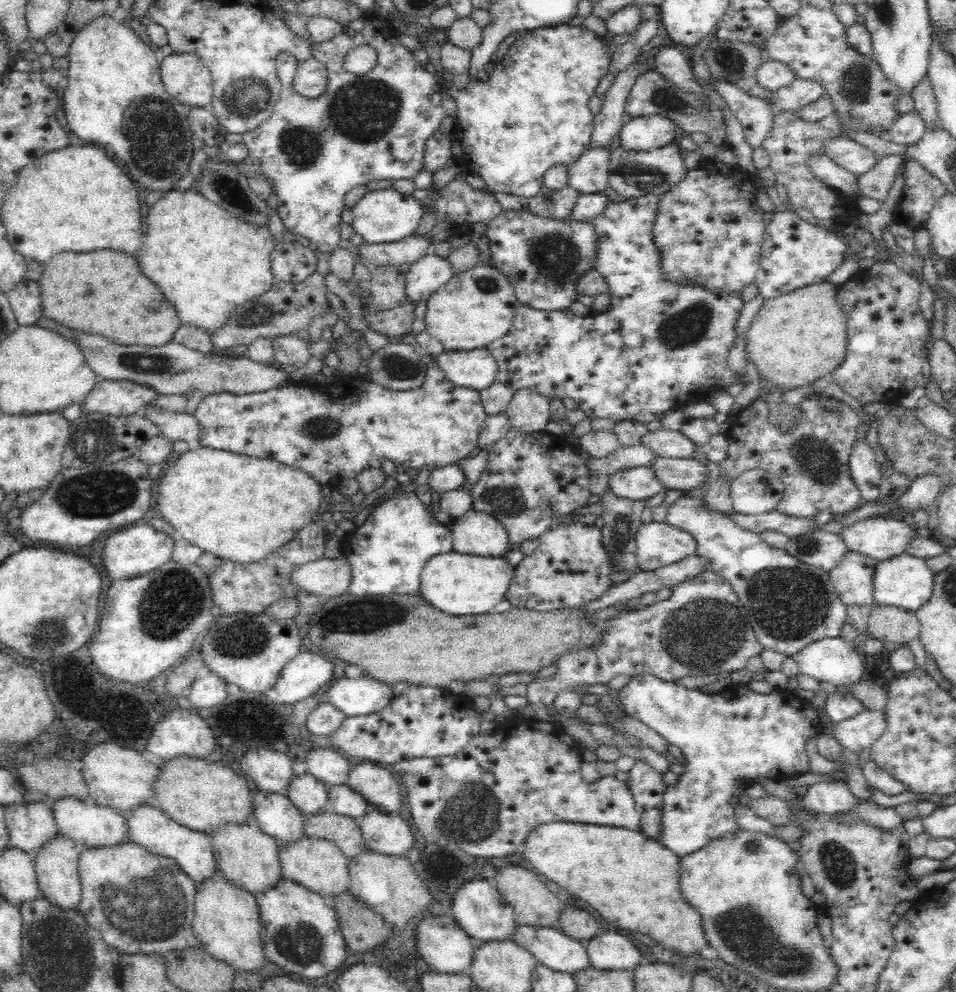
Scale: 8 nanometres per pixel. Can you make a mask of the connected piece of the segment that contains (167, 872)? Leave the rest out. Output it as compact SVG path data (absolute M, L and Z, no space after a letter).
M128 841L116 846L83 848L79 854L81 901L77 911L88 926L100 931L104 942L121 953L165 955L172 951L200 946L193 933L197 884L184 874L176 861L156 856L138 843Z

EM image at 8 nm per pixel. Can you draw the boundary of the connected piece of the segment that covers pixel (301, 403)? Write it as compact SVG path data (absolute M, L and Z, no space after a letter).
M432 357L426 359L426 378L424 378L424 382L422 382L420 386L416 386L416 388L410 390L395 391L368 381L365 376L359 375L354 377L351 375L341 375L334 378L330 383L318 385L312 382L288 383L282 384L282 386L278 386L278 388L270 388L270 390L264 390L264 392L250 394L214 393L203 397L201 403L197 406L194 417L196 417L196 421L198 421L198 424L202 427L202 434L198 436L200 446L216 450L226 450L234 454L250 455L260 459L274 460L286 465L286 467L302 469L304 473L310 475L312 479L316 479L316 481L323 486L326 485L327 482L330 482L330 480L334 480L334 478L341 481L345 478L355 478L359 472L370 467L369 462L373 459L379 460L380 462L390 460L396 466L401 465L405 468L406 472L410 474L456 463L460 459L471 456L474 449L478 448L478 428L480 428L480 424L486 420L487 416L486 413L484 413L482 401L480 401L479 391L452 384L442 370L440 370L435 357Z

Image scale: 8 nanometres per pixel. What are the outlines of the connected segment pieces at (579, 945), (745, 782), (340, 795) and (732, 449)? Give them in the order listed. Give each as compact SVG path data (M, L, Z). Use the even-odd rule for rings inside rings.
M517 925L513 941L532 953L538 964L556 972L574 975L592 966L587 944L570 938L557 926Z
M638 675L631 677L630 682L624 686L619 693L620 702L626 709L626 714L641 720L646 726L655 730L662 738L666 739L669 744L674 744L680 748L685 763L685 770L682 773L677 774L676 782L672 785L667 785L664 794L662 794L662 816L660 816L660 834L656 841L660 845L666 847L666 849L672 851L672 853L682 858L687 854L692 854L696 850L700 850L703 846L706 846L711 840L723 837L727 834L735 833L740 828L736 822L734 815L735 806L739 804L740 795L743 793L742 786L749 786L754 782L757 782L761 778L780 779L788 778L788 776L794 776L798 772L810 771L809 758L804 751L804 744L810 736L816 736L818 734L818 711L814 708L808 708L804 704L803 698L800 698L794 692L786 692L785 690L774 689L767 694L760 694L752 691L748 685L736 686L735 692L729 692L727 690L716 694L707 694L701 691L701 689L686 688L678 684L677 682L666 682L661 678L654 675Z
M330 785L327 787L329 810L359 821L368 811L374 809L364 797L350 785Z
M815 393L800 401L798 403L798 407L800 407L800 416L798 416L798 418L794 418L794 422L788 426L788 430L786 430L786 432L783 432L783 430L781 430L781 426L777 426L775 422L769 421L769 406L762 398L753 400L748 406L743 408L742 411L738 412L736 416L730 420L730 428L725 432L726 436L728 436L728 450L726 458L718 462L720 472L719 476L722 477L722 479L726 479L728 482L732 482L745 470L752 470L753 468L764 469L778 475L780 481L782 481L782 485L784 486L784 492L781 502L776 506L775 510L790 518L804 518L805 520L810 520L813 519L818 512L832 512L834 515L841 517L850 511L858 509L862 506L860 490L857 488L857 485L852 478L851 470L849 469L849 456L851 455L852 446L854 442L856 442L856 428L858 428L858 425L861 423L858 412L854 411L854 409L849 405L844 404L843 401L834 397L826 397Z

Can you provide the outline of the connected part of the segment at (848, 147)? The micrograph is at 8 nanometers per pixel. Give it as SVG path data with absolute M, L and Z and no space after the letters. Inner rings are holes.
M833 138L826 144L826 155L840 168L860 176L872 170L878 162L878 155L850 138Z

